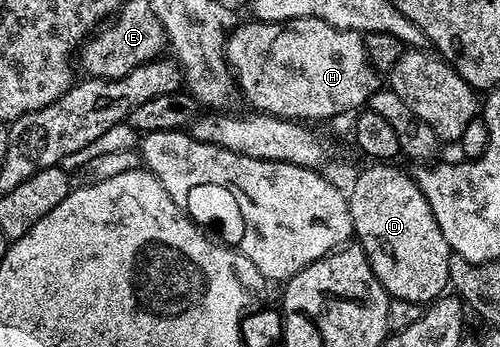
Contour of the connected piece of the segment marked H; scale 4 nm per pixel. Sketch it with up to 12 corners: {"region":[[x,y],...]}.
{"region":[[316,18],[226,35],[242,97],[292,120],[366,107],[359,31]]}

